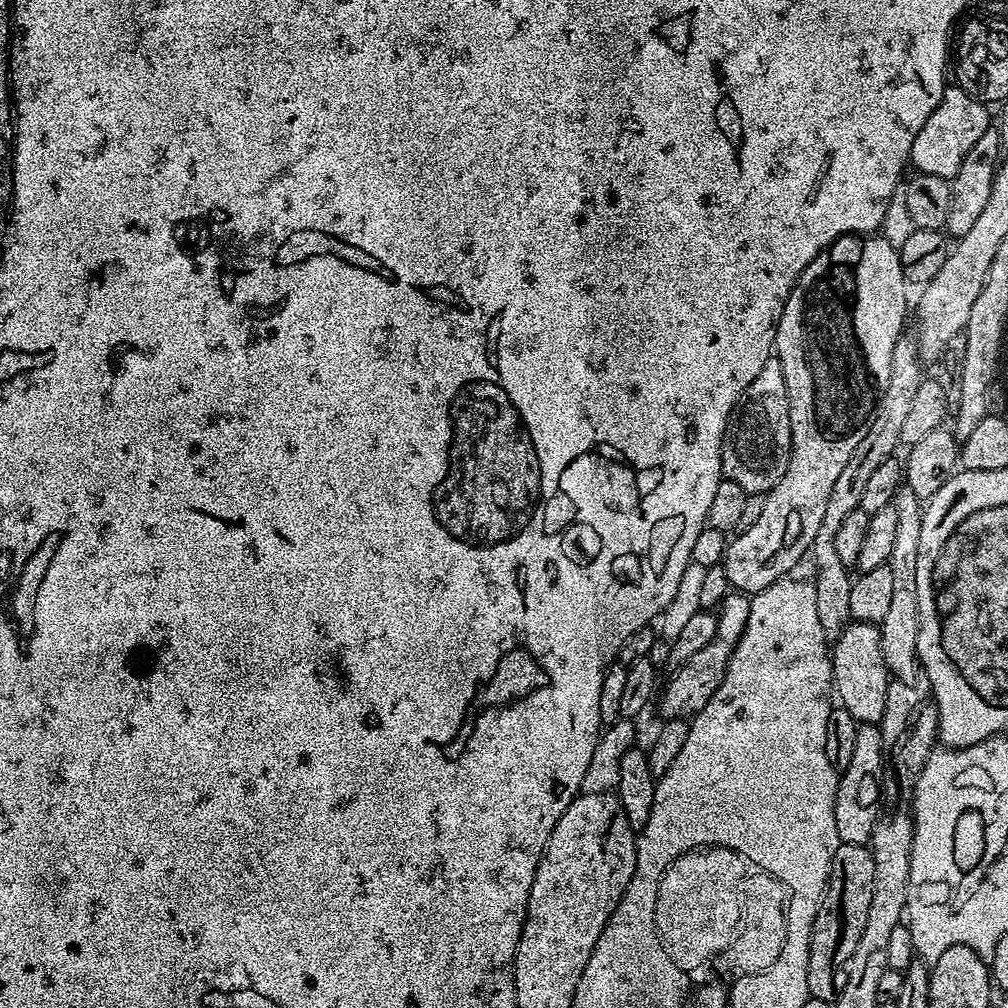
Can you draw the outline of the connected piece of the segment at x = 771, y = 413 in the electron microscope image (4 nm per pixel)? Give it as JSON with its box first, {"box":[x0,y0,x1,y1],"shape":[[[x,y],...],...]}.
{"box":[720,358,791,494],"shape":[[[773,358],[762,366],[758,378],[746,386],[732,407],[720,451],[720,471],[723,479],[738,482],[738,486],[749,494],[767,494],[780,481],[782,474],[786,474],[791,453],[790,402],[786,398],[786,378],[779,360]]]}

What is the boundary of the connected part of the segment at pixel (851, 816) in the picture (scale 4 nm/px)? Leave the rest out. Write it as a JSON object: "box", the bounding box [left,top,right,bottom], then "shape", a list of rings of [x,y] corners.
{"box":[832,723,886,845],"shape":[[[857,723],[858,734],[854,737],[854,755],[850,758],[850,766],[839,773],[834,784],[834,795],[832,798],[832,824],[838,826],[838,838],[841,844],[863,844],[867,845],[872,838],[872,832],[876,829],[878,821],[881,819],[880,800],[882,801],[882,781],[885,779],[884,773],[884,751],[886,745],[879,724]]]}

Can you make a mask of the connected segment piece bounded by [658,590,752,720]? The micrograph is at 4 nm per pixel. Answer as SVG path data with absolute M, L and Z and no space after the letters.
M732 590L725 596L716 612L718 628L714 638L710 638L710 642L706 642L706 646L702 646L702 650L698 650L698 654L688 657L687 662L679 665L673 671L676 673L669 678L668 685L665 688L663 685L662 691L659 693L658 704L660 700L660 712L664 720L679 720L697 716L702 710L702 706L706 706L706 702L710 702L714 690L718 690L718 686L722 686L722 678L726 674L728 663L736 649L736 643L740 641L746 630L751 605L751 599L745 593Z

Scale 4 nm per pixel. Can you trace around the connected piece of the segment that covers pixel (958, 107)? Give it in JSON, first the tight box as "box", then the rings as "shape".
{"box":[910,86,990,181],"shape":[[[959,86],[945,87],[940,105],[934,110],[934,114],[930,114],[930,118],[926,118],[926,126],[922,126],[922,130],[918,130],[914,138],[910,157],[911,167],[913,169],[916,167],[915,171],[921,176],[933,176],[951,181],[962,167],[966,154],[970,154],[974,142],[978,142],[978,138],[982,138],[982,134],[986,134],[986,130],[990,127],[988,112],[990,112],[989,105],[970,98],[966,90],[962,90]]]}

